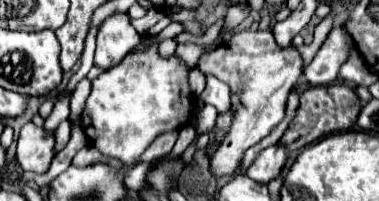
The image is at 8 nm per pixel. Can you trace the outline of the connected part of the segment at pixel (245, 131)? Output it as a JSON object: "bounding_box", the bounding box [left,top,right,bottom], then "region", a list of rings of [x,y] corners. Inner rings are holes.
{"bounding_box":[197,31,303,175],"region":[[[241,31],[229,41],[221,43],[215,51],[201,55],[197,67],[231,87],[231,131],[217,153],[211,155],[213,175],[231,175],[245,151],[267,137],[271,129],[285,117],[287,97],[299,81],[303,57],[299,51],[285,51],[283,47],[277,47],[271,31]]]}

